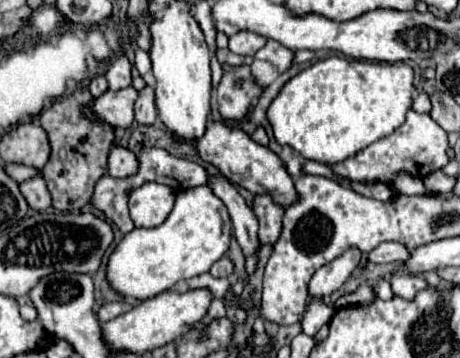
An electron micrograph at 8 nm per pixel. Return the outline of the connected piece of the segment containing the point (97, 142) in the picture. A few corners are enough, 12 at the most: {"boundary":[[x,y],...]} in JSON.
{"boundary":[[77,89],[39,113],[51,205],[81,211],[107,171],[113,127]]}

